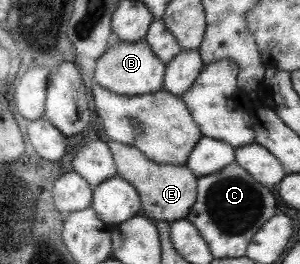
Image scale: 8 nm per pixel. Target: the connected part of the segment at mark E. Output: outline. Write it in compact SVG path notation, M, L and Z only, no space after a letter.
M109 140L107 142L116 176L126 180L137 191L141 203L141 214L151 220L173 222L187 216L195 202L197 178L185 166L156 164L144 157L139 149Z

